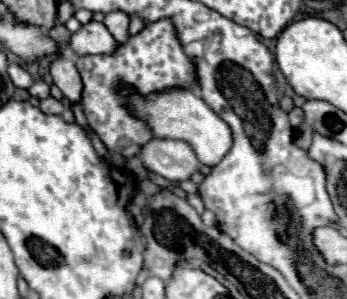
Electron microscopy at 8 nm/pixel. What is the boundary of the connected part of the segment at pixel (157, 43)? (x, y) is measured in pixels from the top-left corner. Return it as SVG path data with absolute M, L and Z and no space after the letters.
M162 19L156 23L146 25L138 35L130 37L128 43L118 45L116 53L112 55L82 55L76 59L76 67L84 81L82 93L82 109L84 115L94 129L94 133L102 139L102 143L114 151L128 157L138 155L140 147L152 139L150 129L144 121L132 117L124 105L124 97L120 97L114 89L118 83L126 81L134 85L140 93L162 91L168 87L186 87L190 89L196 83L194 63L184 55L176 29L172 27L170 19Z

